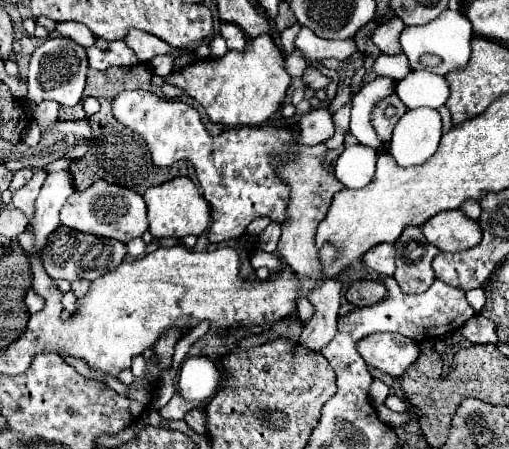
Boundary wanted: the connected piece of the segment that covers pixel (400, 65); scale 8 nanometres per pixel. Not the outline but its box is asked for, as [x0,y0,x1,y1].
[359,54,411,88]

